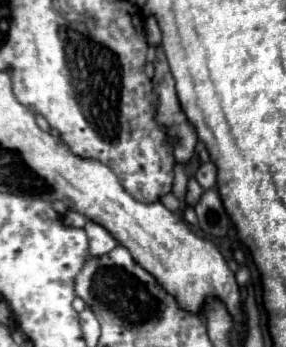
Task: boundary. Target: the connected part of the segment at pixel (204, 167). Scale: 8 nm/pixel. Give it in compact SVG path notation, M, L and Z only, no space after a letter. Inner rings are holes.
M205 162L205 164L201 164L201 168L197 170L195 178L197 178L197 182L201 184L203 190L213 188L215 182L217 182L217 166L215 166L213 162Z

